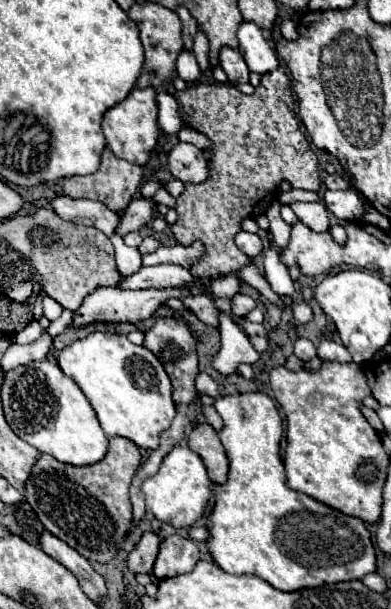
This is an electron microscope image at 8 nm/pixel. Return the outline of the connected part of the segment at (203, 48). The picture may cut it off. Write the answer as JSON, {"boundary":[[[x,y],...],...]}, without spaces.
{"boundary":[[[198,32],[194,36],[194,56],[196,56],[202,70],[210,68],[210,62],[208,62],[208,38],[204,36],[204,32]]]}

